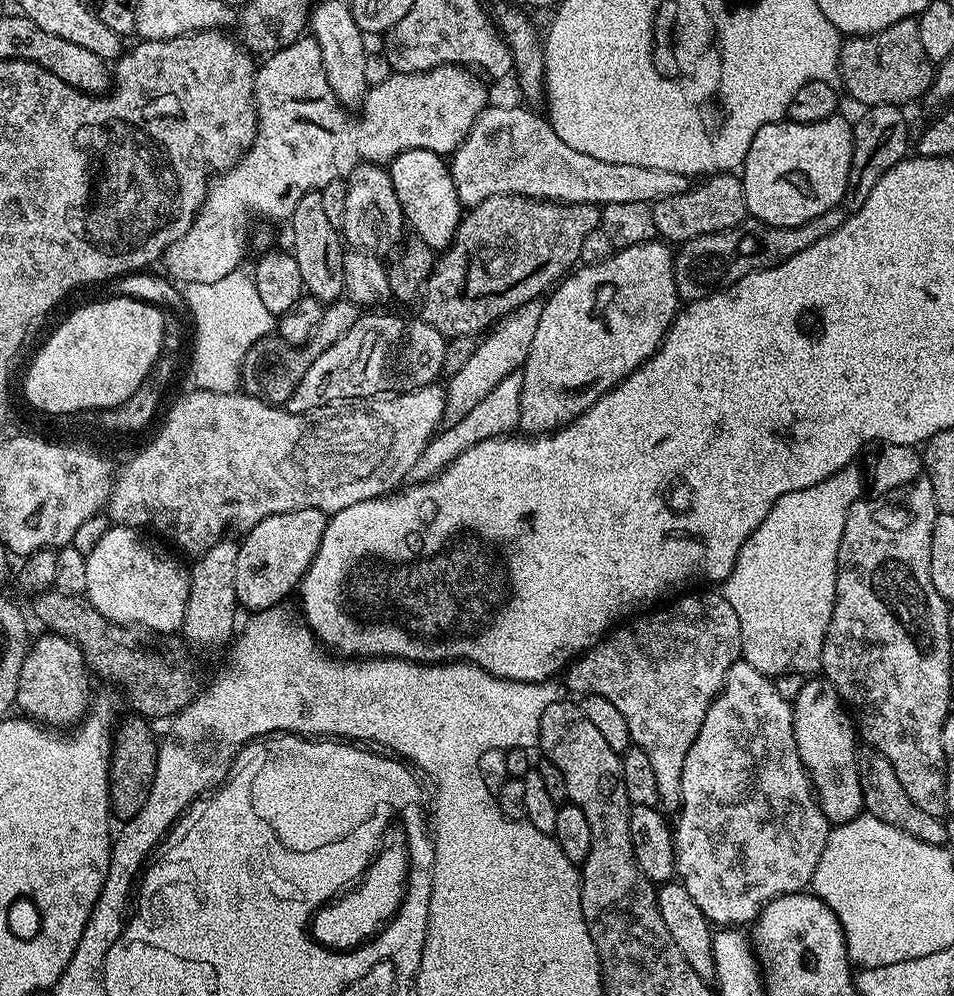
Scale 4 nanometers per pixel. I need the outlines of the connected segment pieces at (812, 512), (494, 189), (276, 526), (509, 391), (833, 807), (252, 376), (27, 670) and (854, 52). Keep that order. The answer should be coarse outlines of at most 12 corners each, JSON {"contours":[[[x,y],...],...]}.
{"contours":[[[866,476],[782,494],[722,584],[742,660],[821,671]],[[489,106],[451,153],[461,205],[682,194],[672,170],[602,162],[543,115]],[[329,513],[270,514],[239,541],[236,603],[259,614],[304,579]],[[523,371],[502,378],[460,421],[441,427],[412,467],[443,472],[470,446],[520,423]],[[808,678],[794,742],[833,825],[864,812],[858,732],[836,687]],[[325,307],[307,344],[262,337],[239,383],[267,404],[287,405],[314,358],[338,342],[362,309]],[[65,636],[31,641],[15,707],[53,730],[88,715],[90,673]],[[915,18],[840,45],[843,91],[908,106],[932,84]]]}

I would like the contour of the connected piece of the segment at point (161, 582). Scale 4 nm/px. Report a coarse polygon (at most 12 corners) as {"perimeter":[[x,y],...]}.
{"perimeter":[[109,526],[86,562],[106,618],[184,627],[189,569]]}

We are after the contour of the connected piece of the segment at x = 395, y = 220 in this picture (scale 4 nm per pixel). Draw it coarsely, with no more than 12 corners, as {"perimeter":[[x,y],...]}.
{"perimeter":[[361,162],[339,225],[356,250],[391,253],[406,236],[391,171]]}

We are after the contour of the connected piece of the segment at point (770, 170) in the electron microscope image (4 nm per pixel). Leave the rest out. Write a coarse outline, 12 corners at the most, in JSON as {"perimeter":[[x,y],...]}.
{"perimeter":[[767,124],[748,216],[798,226],[844,199],[852,124]]}

